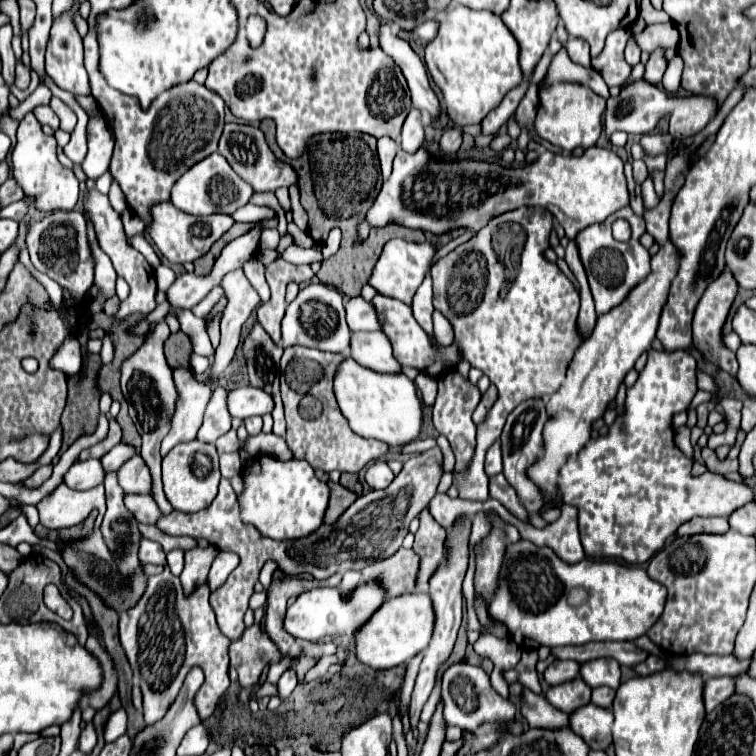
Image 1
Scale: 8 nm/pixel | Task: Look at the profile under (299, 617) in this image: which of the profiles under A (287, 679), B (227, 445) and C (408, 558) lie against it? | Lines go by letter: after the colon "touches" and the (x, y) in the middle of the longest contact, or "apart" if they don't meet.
A: apart
B: apart
C: touches (379, 584)

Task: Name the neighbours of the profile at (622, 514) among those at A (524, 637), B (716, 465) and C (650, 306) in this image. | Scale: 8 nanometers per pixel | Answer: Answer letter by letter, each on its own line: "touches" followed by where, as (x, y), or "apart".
A: touches (598, 558)
B: touches (714, 472)
C: touches (566, 459)

